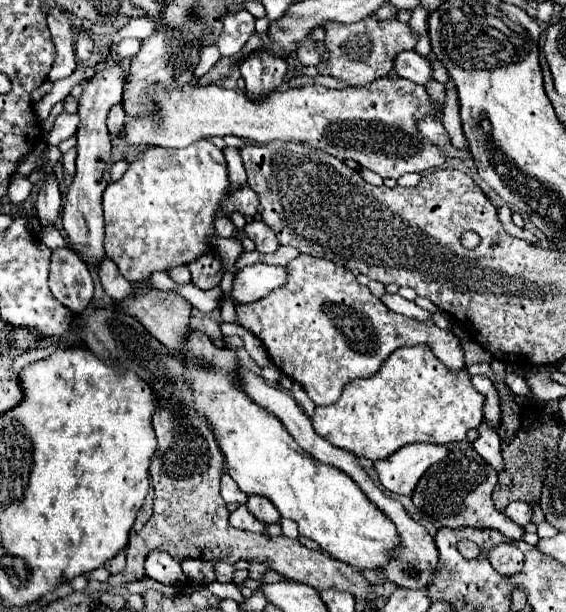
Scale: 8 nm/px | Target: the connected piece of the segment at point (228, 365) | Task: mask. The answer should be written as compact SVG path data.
M193 330L185 342L185 348L193 352L197 358L205 360L209 368L199 368L199 366L189 366L187 372L187 384L193 388L195 396L195 410L201 412L215 434L215 440L227 460L227 472L229 476L237 482L237 486L249 494L249 496L263 496L275 508L281 512L283 518L295 520L299 526L299 534L315 540L323 552L327 552L331 558L337 558L341 562L347 562L349 566L355 566L359 570L383 570L389 560L397 558L395 550L401 546L397 528L393 522L383 514L377 512L373 502L361 492L361 488L341 470L327 466L319 460L313 460L305 450L297 446L297 442L289 436L289 432L279 424L279 420L265 412L261 406L257 406L237 384L237 354L231 348L215 348L211 340L199 332Z

